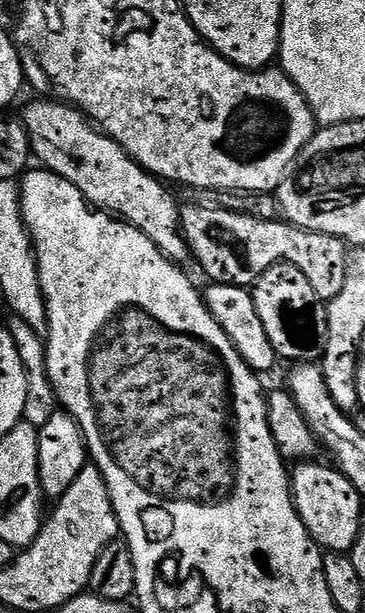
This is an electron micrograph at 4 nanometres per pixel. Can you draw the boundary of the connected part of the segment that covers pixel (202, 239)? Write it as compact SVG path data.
M193 207L181 209L182 234L193 259L198 259L199 266L211 276L213 283L250 286L273 264L291 264L306 275L322 300L336 298L344 287L344 274L348 271L346 241L328 234L306 232L278 220L254 220L239 212Z

